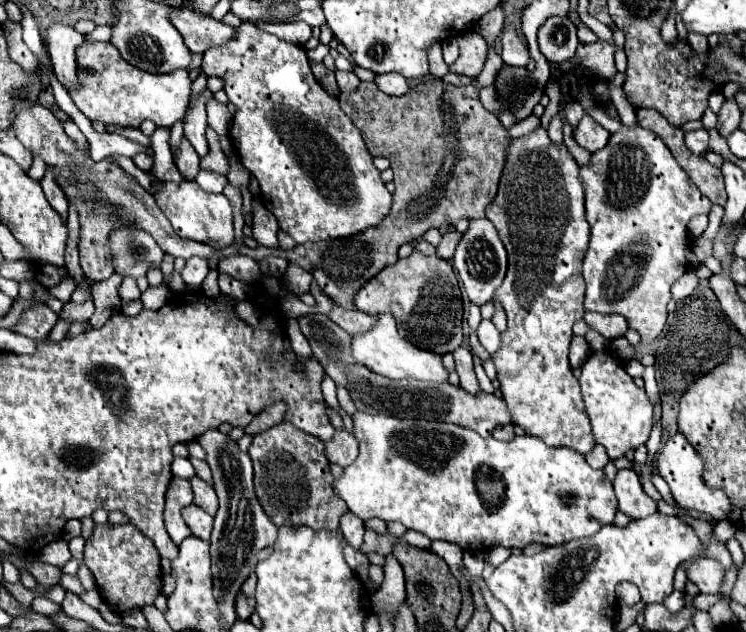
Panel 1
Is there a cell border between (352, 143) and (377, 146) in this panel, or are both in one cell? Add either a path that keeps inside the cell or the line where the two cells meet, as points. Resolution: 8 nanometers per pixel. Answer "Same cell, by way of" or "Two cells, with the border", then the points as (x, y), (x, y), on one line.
Two cells, with the border (338, 97), (340, 107), (359, 129), (364, 143), (367, 145), (367, 150), (372, 157)

